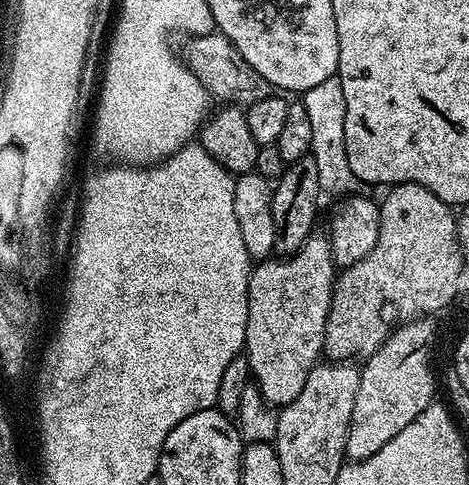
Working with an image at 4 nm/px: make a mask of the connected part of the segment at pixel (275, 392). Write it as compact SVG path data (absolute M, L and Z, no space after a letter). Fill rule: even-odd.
M310 237L306 239L298 251L292 252L288 257L270 257L264 261L258 262L249 273L249 300L247 301L247 329L243 336L243 355L249 360L249 370L251 379L256 384L258 390L261 391L262 397L266 402L274 408L280 409L286 407L291 401L295 401L295 397L299 397L299 393L303 393L303 385L307 385L307 377L311 373L311 369L318 366L319 360L322 358L325 349L325 326L327 325L327 317L329 316L329 307L333 304L333 285L335 282L335 264L333 254L329 248L328 238Z

